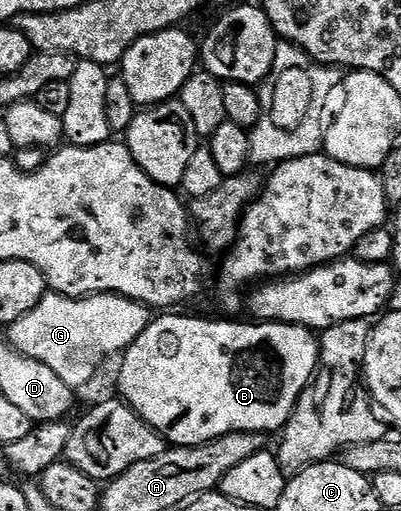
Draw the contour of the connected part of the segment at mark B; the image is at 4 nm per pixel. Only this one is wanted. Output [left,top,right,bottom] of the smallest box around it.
[117,315,319,446]

